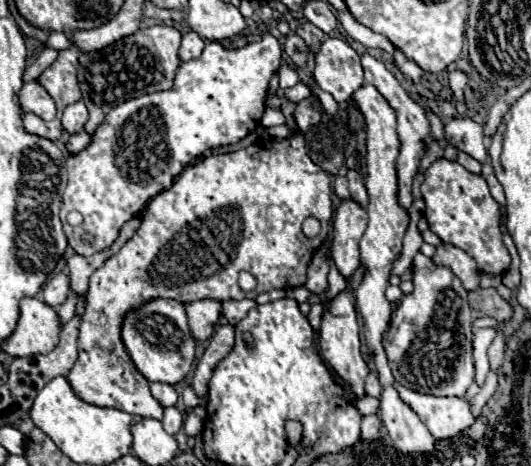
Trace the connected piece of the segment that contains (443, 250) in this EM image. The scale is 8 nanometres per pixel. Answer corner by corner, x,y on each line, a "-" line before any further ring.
438,245
432,261
436,265
444,265
450,267
452,273
462,281
462,285
466,287
466,291
478,289
480,285
480,271
476,269
476,263
472,257
468,257
462,249
452,247
452,245

